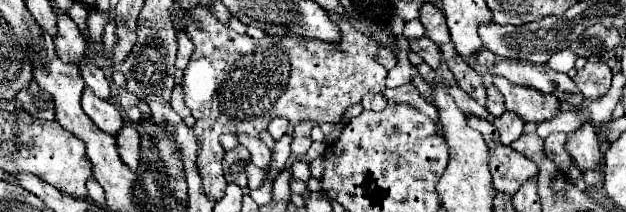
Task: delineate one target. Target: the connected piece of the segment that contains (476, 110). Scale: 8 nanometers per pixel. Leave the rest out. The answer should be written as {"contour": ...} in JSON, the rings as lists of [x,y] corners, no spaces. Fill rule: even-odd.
{"contour":[[[452,86],[452,88],[448,88],[448,90],[450,90],[454,102],[456,102],[464,112],[466,112],[466,116],[476,116],[476,118],[482,118],[482,120],[494,122],[494,118],[490,118],[490,114],[486,112],[486,108],[480,106],[474,98],[470,98],[464,90],[460,90],[458,86]]]}

